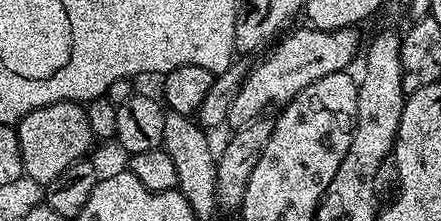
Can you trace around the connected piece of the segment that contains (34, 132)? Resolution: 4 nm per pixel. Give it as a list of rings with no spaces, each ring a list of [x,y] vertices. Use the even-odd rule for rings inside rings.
[[[52,103],[43,105],[22,117],[16,124],[19,137],[19,149],[23,153],[25,179],[47,185],[63,173],[78,159],[84,159],[90,153],[89,146],[95,143],[91,125],[87,125],[85,109],[79,103]]]

